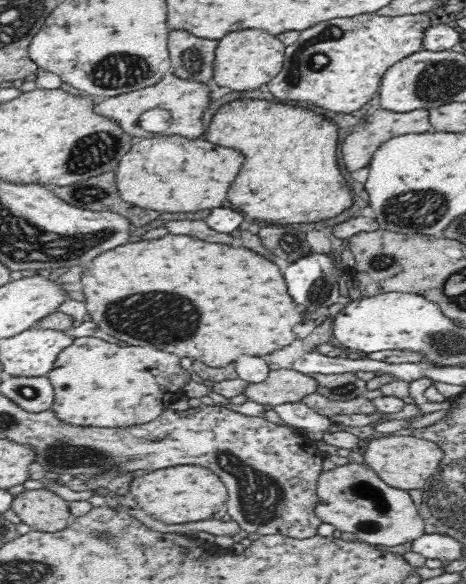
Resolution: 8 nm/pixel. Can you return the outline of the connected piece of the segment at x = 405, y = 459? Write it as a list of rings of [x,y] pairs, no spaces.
[[[377,435],[364,443],[365,462],[387,485],[409,491],[422,489],[427,480],[439,469],[444,457],[443,449],[434,441],[413,435]]]

